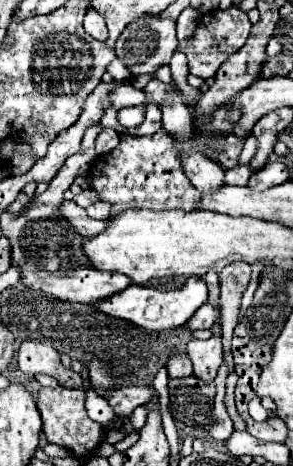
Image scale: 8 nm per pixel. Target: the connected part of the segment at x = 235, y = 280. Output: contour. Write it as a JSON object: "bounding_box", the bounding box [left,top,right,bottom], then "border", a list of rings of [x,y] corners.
{"bounding_box":[219,261,251,371],"border":[[[245,261],[229,263],[219,273],[219,285],[221,285],[221,305],[223,305],[223,317],[221,317],[221,331],[223,331],[223,357],[229,365],[229,371],[233,371],[233,359],[231,359],[231,335],[237,325],[237,311],[241,295],[249,283],[251,265]]]}

